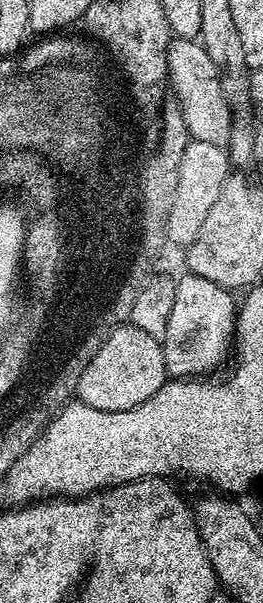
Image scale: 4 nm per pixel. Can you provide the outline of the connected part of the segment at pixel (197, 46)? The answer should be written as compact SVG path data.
M172 37L166 43L167 77L170 89L179 97L177 107L183 114L188 135L194 141L226 147L231 131L231 106L223 94L219 68L209 60L202 41Z

